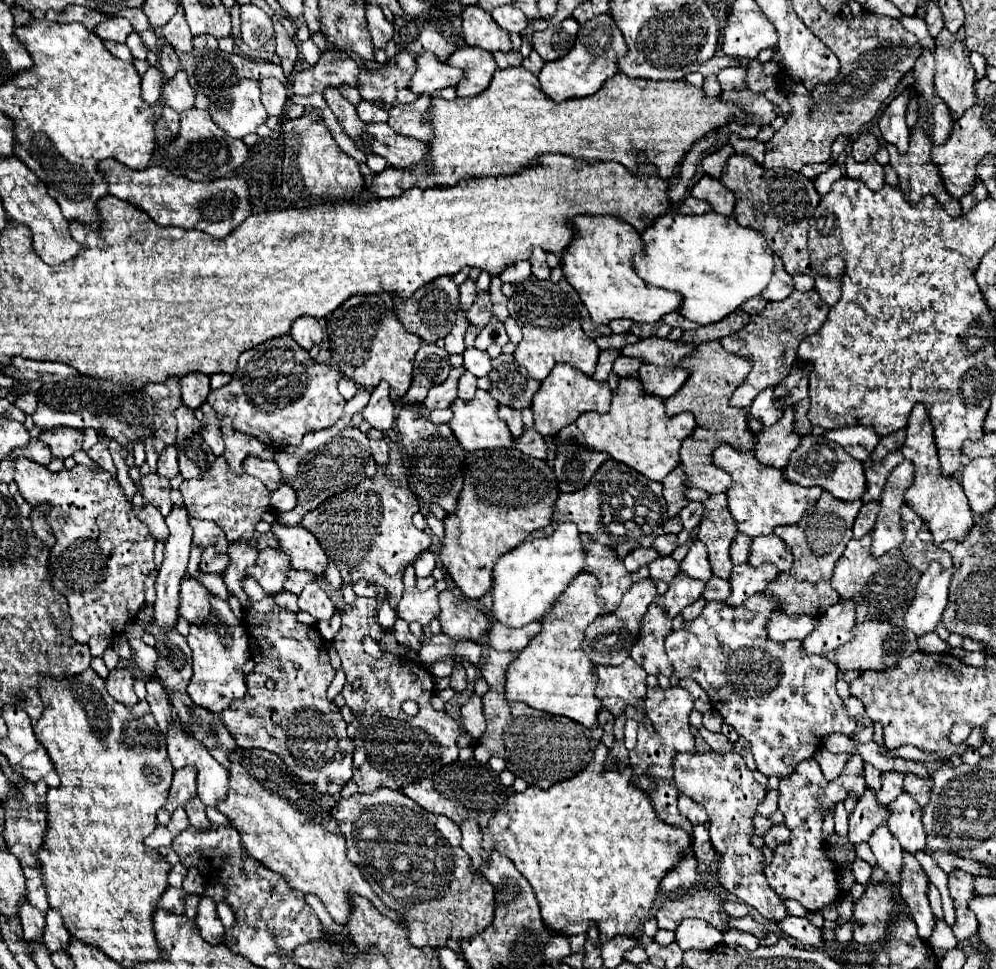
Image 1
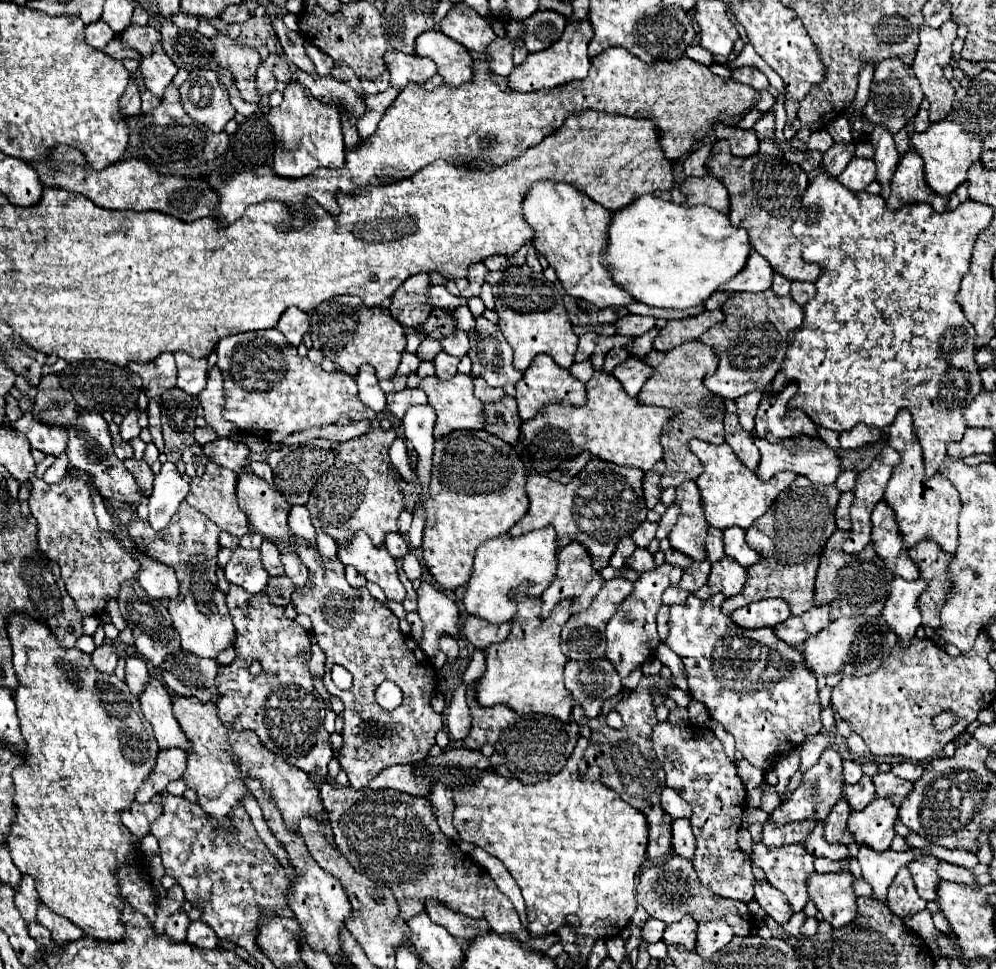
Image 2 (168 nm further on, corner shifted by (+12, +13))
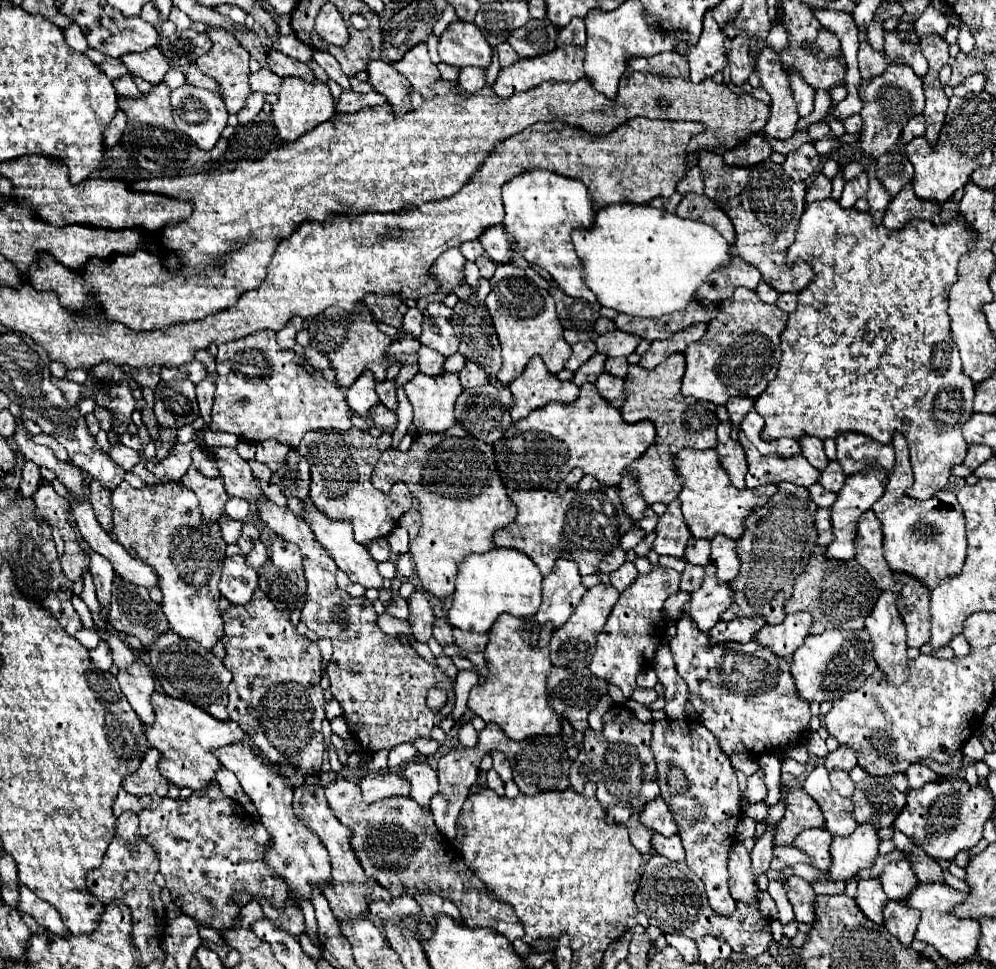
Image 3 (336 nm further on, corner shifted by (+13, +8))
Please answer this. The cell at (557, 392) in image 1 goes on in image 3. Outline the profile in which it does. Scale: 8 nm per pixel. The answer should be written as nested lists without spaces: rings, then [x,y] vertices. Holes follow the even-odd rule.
[[[532,357],[526,365],[524,373],[516,377],[508,389],[512,391],[512,409],[510,415],[514,421],[524,419],[530,411],[544,407],[550,401],[572,403],[578,399],[580,389],[572,381],[560,381],[554,373],[550,373],[540,357]]]

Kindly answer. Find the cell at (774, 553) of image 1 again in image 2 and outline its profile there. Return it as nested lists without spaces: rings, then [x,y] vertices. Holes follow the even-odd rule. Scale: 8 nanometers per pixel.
[[[739,528],[723,530],[723,548],[727,556],[735,558],[745,568],[757,562],[757,552],[751,550],[745,542],[745,530],[739,530]]]

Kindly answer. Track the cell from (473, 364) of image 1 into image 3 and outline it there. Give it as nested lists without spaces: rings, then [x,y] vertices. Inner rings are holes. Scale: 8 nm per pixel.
[[[426,317],[422,325],[422,335],[418,337],[422,345],[450,357],[458,351],[458,337],[454,335],[452,325],[442,317]]]

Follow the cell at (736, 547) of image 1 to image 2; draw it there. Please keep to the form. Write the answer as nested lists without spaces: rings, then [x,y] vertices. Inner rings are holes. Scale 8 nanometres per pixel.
[[[709,528],[707,530],[707,540],[705,540],[705,552],[707,552],[707,560],[709,562],[717,562],[721,560],[723,554],[723,532]]]

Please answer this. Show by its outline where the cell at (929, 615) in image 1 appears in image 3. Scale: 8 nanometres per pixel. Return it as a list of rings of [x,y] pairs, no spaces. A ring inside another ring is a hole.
[[[884,591],[878,601],[874,611],[866,617],[866,629],[870,631],[870,639],[874,643],[874,659],[878,663],[878,667],[886,673],[888,681],[894,685],[900,685],[908,679],[908,657],[906,657],[906,627],[902,623],[902,615],[898,613],[898,595],[900,593],[892,593],[892,591]]]

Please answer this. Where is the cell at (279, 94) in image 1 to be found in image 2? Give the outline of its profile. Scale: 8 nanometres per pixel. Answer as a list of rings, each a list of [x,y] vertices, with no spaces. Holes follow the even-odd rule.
[[[217,32],[213,42],[213,60],[219,68],[229,70],[235,76],[237,90],[245,102],[261,102],[255,90],[255,74],[259,68],[259,52],[251,46],[237,44],[223,32]]]

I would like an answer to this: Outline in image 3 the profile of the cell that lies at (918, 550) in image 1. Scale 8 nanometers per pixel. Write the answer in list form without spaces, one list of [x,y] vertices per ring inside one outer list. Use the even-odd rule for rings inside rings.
[[[866,511],[858,523],[856,537],[856,559],[872,575],[878,589],[882,591],[900,591],[902,585],[894,579],[890,565],[882,555],[882,525],[874,511]]]

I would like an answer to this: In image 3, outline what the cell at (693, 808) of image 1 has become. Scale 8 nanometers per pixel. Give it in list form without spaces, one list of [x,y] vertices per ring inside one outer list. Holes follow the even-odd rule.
[[[662,797],[646,803],[646,807],[640,813],[640,821],[646,827],[650,827],[652,831],[662,833],[666,837],[678,833],[678,825],[674,823],[674,819],[670,815],[670,809],[668,809],[668,805],[666,805],[666,801]]]

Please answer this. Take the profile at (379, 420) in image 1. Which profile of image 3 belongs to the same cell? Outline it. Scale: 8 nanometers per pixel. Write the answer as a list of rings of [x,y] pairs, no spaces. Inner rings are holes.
[[[364,371],[356,379],[356,383],[346,389],[346,401],[356,415],[368,417],[374,411],[374,407],[380,403],[378,395],[374,391],[374,385],[376,385],[376,381],[374,381],[372,371]]]

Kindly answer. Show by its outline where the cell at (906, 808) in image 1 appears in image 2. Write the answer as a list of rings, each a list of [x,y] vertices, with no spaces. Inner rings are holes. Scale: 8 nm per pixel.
[[[873,800],[865,810],[855,812],[855,814],[849,816],[847,830],[853,834],[857,846],[863,844],[863,846],[873,848],[875,852],[883,852],[883,850],[887,850],[891,846],[891,840],[895,838],[895,830],[893,830],[895,818],[897,818],[897,808],[891,802],[887,802],[887,800]]]

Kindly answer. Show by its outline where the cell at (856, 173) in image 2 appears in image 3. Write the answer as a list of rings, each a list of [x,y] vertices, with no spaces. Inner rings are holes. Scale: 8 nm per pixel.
[[[860,173],[858,177],[846,181],[846,187],[844,187],[842,197],[840,197],[840,205],[846,207],[846,209],[854,207],[854,203],[856,203],[860,197],[864,197],[866,191],[868,191],[868,175],[866,175],[866,173]]]

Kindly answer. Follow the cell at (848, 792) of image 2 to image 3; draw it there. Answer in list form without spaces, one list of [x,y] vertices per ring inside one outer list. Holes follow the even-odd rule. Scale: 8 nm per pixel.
[[[816,765],[804,783],[806,793],[820,805],[826,827],[832,835],[850,835],[858,823],[854,823],[854,803],[838,795],[829,781],[829,772],[824,765]]]

